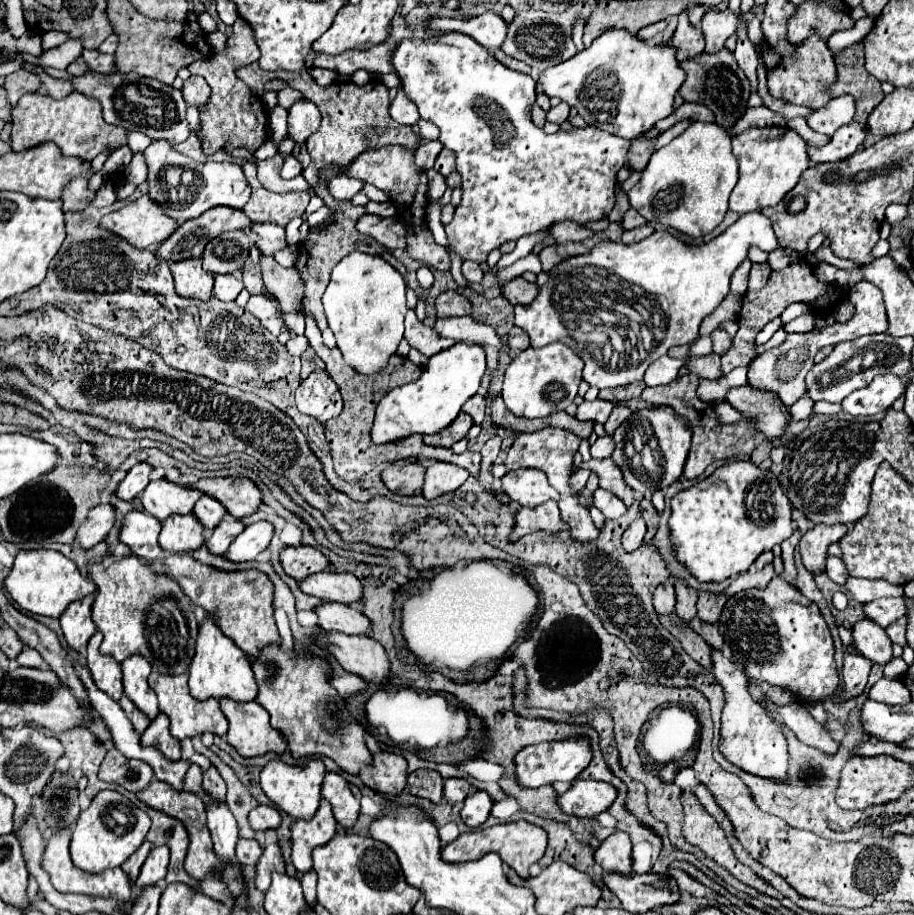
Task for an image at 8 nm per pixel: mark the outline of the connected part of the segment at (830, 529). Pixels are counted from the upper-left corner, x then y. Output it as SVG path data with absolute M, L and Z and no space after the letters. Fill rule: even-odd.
M815 525L799 541L799 553L809 571L821 573L825 569L827 547L833 541L839 541L847 533L845 525Z

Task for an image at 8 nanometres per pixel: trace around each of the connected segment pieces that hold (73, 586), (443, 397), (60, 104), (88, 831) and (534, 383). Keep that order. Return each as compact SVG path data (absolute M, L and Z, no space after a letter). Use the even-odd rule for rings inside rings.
M29 549L29 551L17 553L15 565L5 577L5 589L23 611L35 613L35 615L59 617L71 601L77 601L89 593L95 593L97 587L93 585L93 581L87 581L79 571L79 567L59 551Z
M465 341L433 355L423 369L419 381L401 385L387 393L377 405L377 417L371 431L373 443L387 443L409 437L413 433L437 433L445 429L461 411L463 403L473 397L487 371L485 349L481 345L467 345Z
M25 93L13 107L13 131L11 147L13 151L23 151L43 141L53 141L65 155L77 155L91 161L103 149L117 149L125 145L125 129L105 123L101 113L101 103L85 97L83 93L69 93L63 99L53 99L43 93Z
M99 791L93 797L89 809L81 811L81 815L77 819L77 825L75 825L73 837L71 837L71 859L79 869L83 869L87 873L101 873L109 867L119 867L145 841L149 827L151 827L149 815L143 809L139 809L131 799L127 799L119 791Z
M551 343L541 349L525 349L521 351L507 367L505 371L505 381L503 381L503 391L501 397L507 405L507 409L519 417L547 417L551 413L563 411L563 403L569 403L577 395L577 387L581 383L581 371L583 371L583 361L563 343ZM551 391L561 391L559 401L549 401L547 393Z

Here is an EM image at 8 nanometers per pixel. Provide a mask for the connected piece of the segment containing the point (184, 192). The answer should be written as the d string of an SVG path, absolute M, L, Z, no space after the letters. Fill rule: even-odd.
M153 141L143 153L145 153L147 167L149 167L149 195L157 203L165 205L165 211L173 219L177 219L179 223L185 223L187 219L199 217L201 213L205 213L207 209L217 207L217 205L243 209L245 203L249 201L251 187L249 187L239 163L221 161L221 163L217 163L217 169L211 169L211 161L197 163L185 155L171 151L168 141ZM169 167L181 169L181 177L179 177L179 183L175 187L169 187L169 183L167 183L167 169Z

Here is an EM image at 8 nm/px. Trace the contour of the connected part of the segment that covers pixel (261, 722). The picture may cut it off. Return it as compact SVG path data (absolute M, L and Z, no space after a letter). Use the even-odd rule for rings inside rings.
M223 697L221 711L229 721L229 731L225 739L243 757L263 755L267 751L283 753L287 749L285 737L281 737L281 731L275 731L269 725L269 713L257 701L239 703Z

